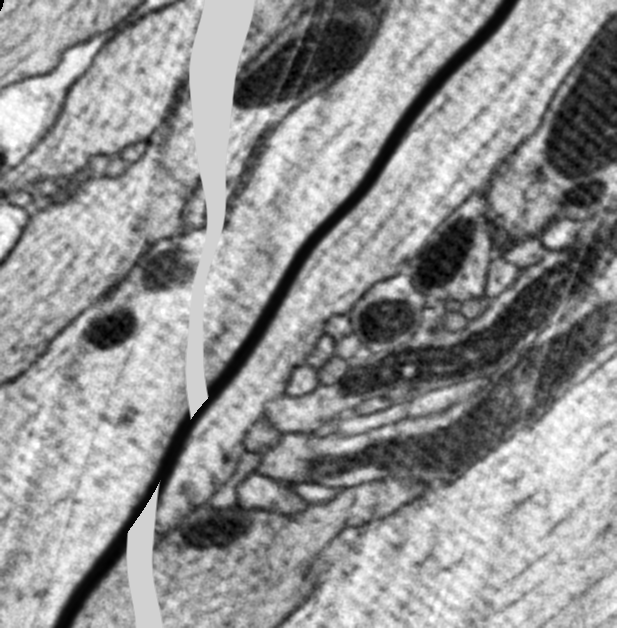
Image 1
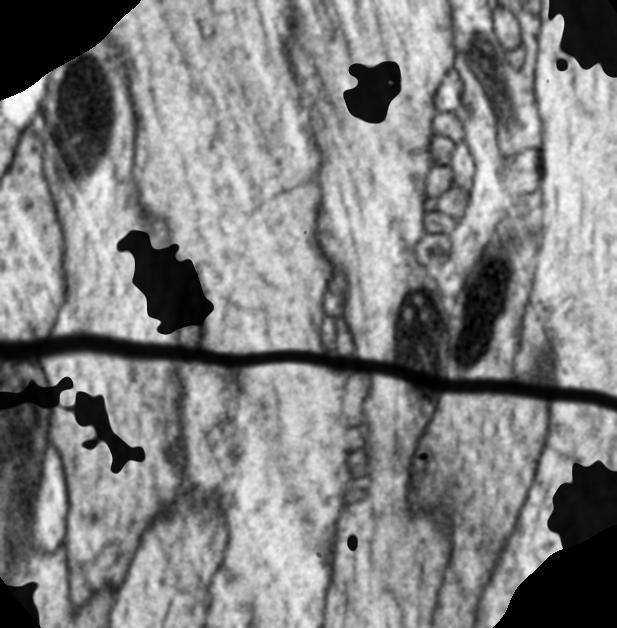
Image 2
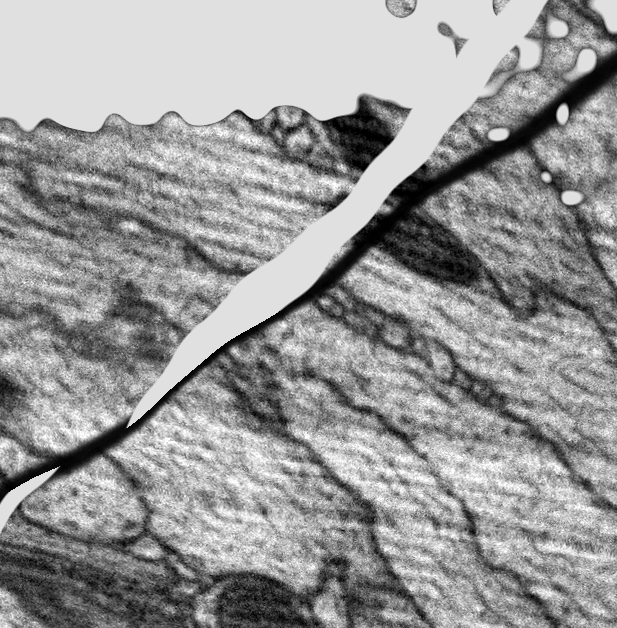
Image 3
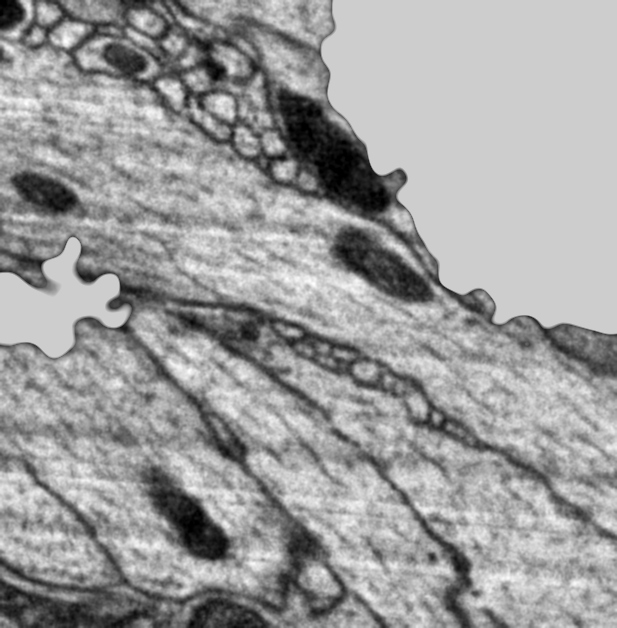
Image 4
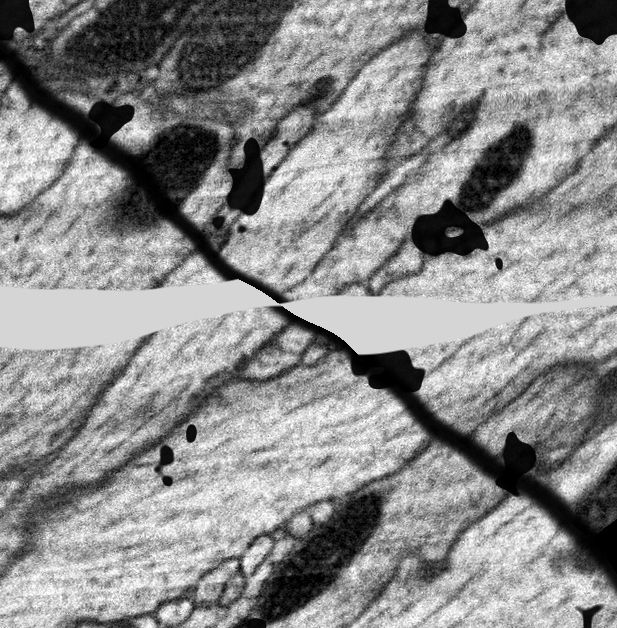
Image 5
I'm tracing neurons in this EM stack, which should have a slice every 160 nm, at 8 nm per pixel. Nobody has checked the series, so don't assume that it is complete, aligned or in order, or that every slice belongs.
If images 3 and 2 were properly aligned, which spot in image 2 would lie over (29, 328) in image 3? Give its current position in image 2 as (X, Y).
(146, 95)

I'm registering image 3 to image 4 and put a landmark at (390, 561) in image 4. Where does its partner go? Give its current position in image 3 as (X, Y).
(402, 523)

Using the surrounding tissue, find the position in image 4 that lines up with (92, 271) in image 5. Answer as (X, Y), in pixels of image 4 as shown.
(74, 370)

